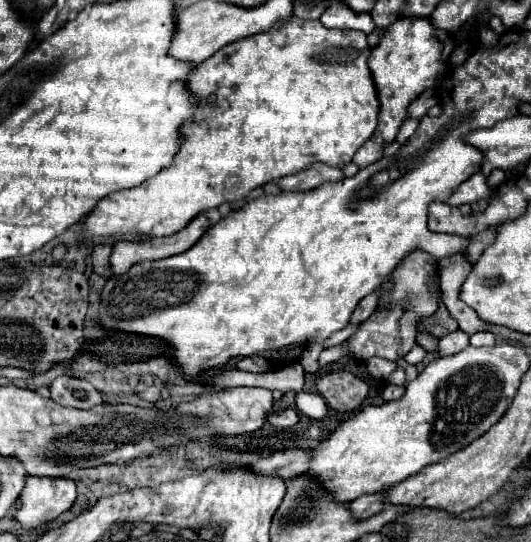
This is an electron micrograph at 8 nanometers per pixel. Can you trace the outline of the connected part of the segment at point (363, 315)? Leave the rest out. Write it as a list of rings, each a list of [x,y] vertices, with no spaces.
[[[378,292],[364,296],[364,298],[358,302],[356,310],[352,312],[350,324],[360,324],[360,322],[364,322],[364,320],[376,310],[376,304],[378,304]]]

